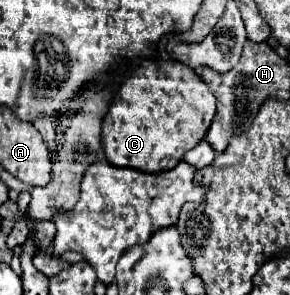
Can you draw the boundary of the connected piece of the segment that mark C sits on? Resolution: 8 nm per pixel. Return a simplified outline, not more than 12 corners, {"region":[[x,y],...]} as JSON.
{"region":[[149,59],[101,125],[115,167],[169,171],[205,139],[215,97]]}

